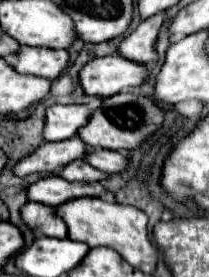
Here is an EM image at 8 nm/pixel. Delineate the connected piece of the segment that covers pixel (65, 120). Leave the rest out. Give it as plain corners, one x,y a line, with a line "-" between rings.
51,106
47,108
47,120
45,120
45,130
43,136
47,142
57,142
57,140
67,140
71,136
75,136
79,132
79,128
83,128
83,124
87,124
89,116
91,116
91,108
89,106

